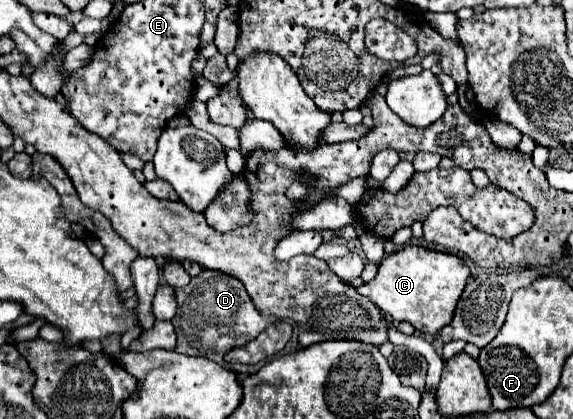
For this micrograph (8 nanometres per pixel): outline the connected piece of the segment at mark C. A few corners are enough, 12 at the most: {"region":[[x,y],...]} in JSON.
{"region":[[418,245],[386,255],[360,285],[394,321],[434,335],[470,269]]}

